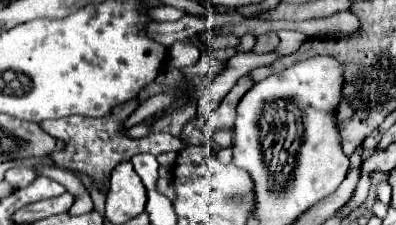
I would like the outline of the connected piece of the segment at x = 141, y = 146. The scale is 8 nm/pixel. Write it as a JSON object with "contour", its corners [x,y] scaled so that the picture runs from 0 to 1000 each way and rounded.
{"contour":[[[333,440],[333,458],[313,458],[313,476],[303,476],[303,493],[293,493],[293,511],[273,511],[273,529],[222,529],[222,520],[202,520],[202,511],[177,511],[172,529],[126,529],[121,547],[101,547],[106,582],[116,582],[121,600],[131,600],[136,618],[152,618],[162,636],[162,662],[126,680],[121,707],[136,716],[152,751],[197,760],[197,769],[222,778],[232,796],[237,831],[247,849],[263,849],[273,831],[283,751],[303,716],[323,716],[348,680],[404,689],[419,671],[460,671],[465,653],[475,653],[475,636],[460,609],[444,609],[429,591],[379,591],[374,609],[359,609],[359,618],[323,609],[313,538],[348,484],[354,458],[359,458],[354,440]]]}

